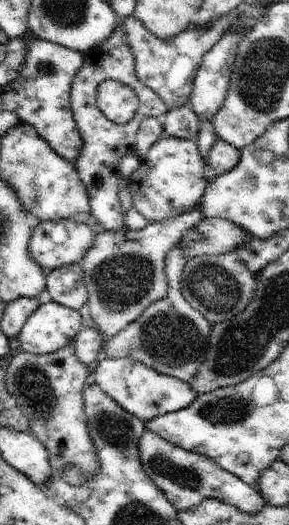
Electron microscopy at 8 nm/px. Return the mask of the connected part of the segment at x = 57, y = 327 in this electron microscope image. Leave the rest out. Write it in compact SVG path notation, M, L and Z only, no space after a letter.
M50 301L29 316L18 339L24 352L52 354L71 343L82 329L79 310Z

